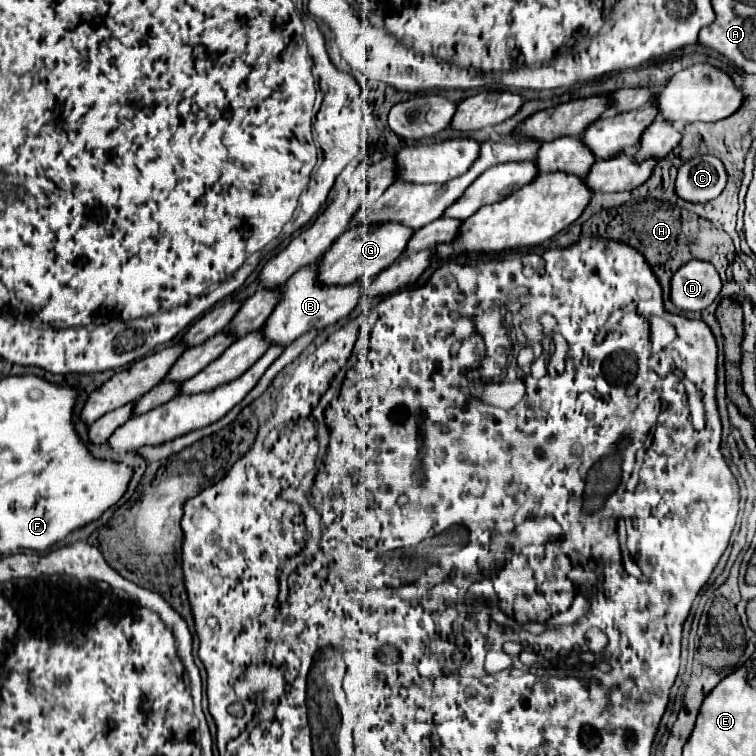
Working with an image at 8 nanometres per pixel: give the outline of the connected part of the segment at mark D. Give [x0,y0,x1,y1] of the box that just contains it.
[671,260,719,310]

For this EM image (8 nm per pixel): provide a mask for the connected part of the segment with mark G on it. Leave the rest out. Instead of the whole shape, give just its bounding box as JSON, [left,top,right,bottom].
[319,224,415,284]

